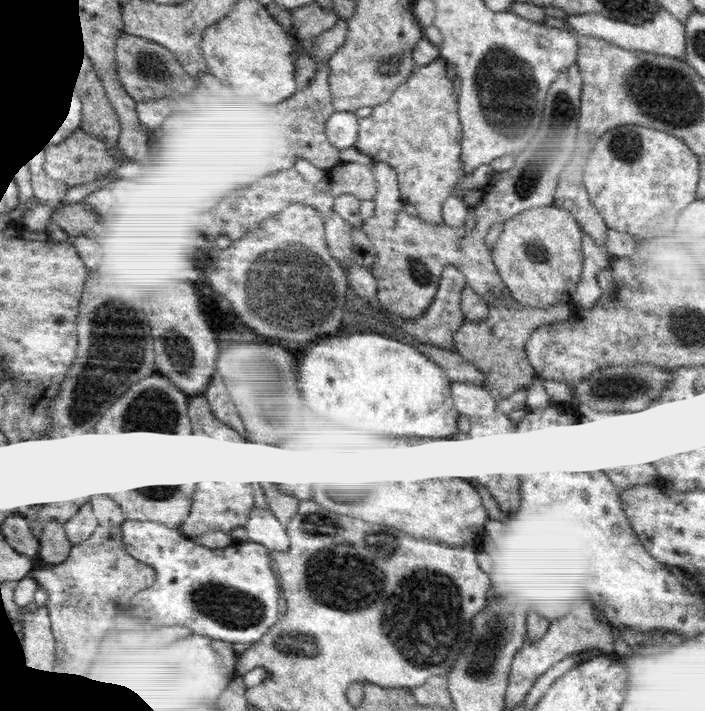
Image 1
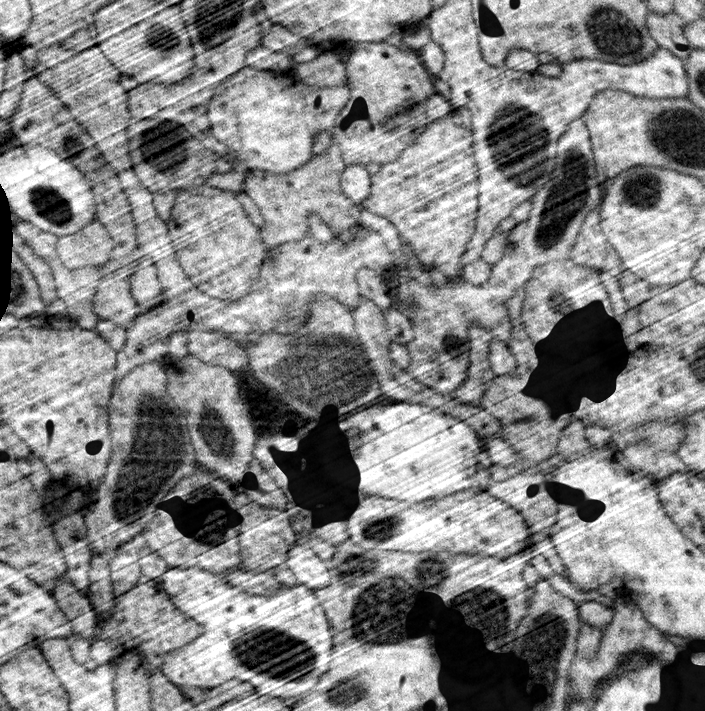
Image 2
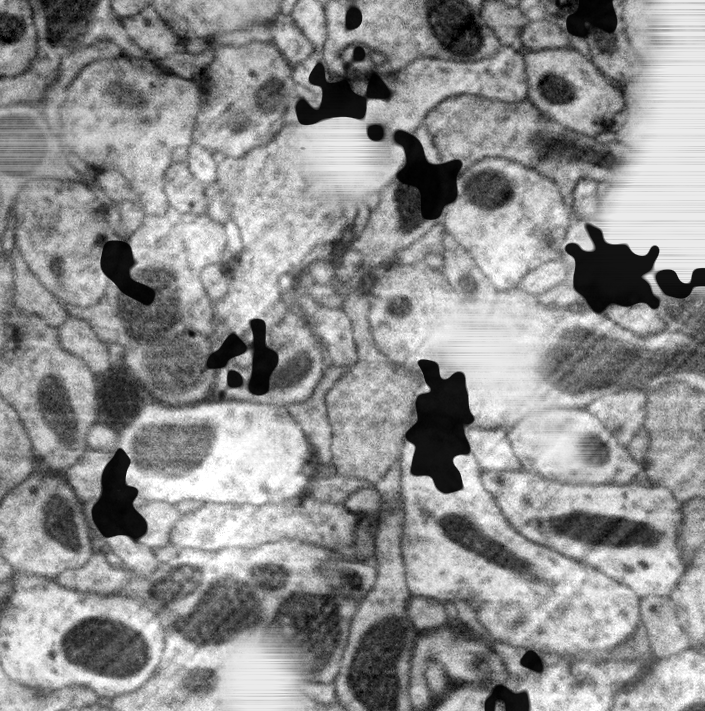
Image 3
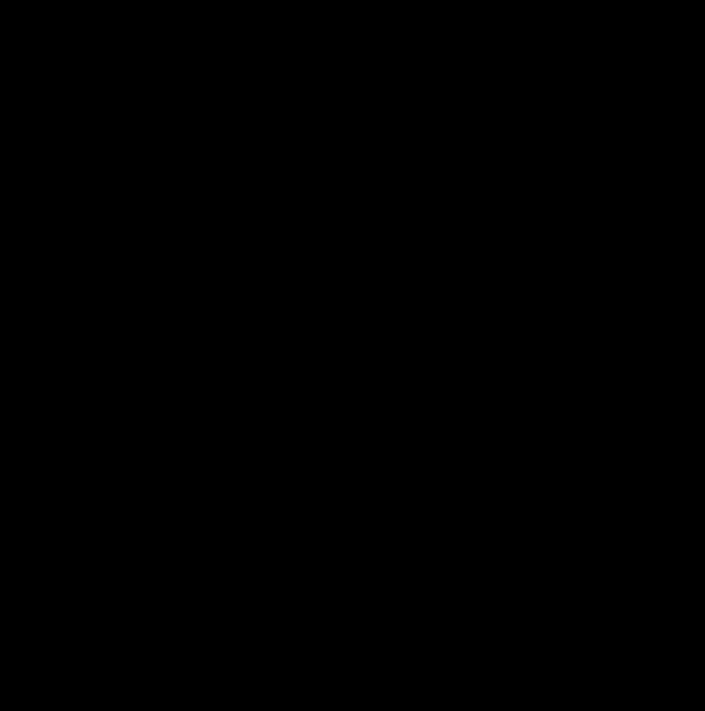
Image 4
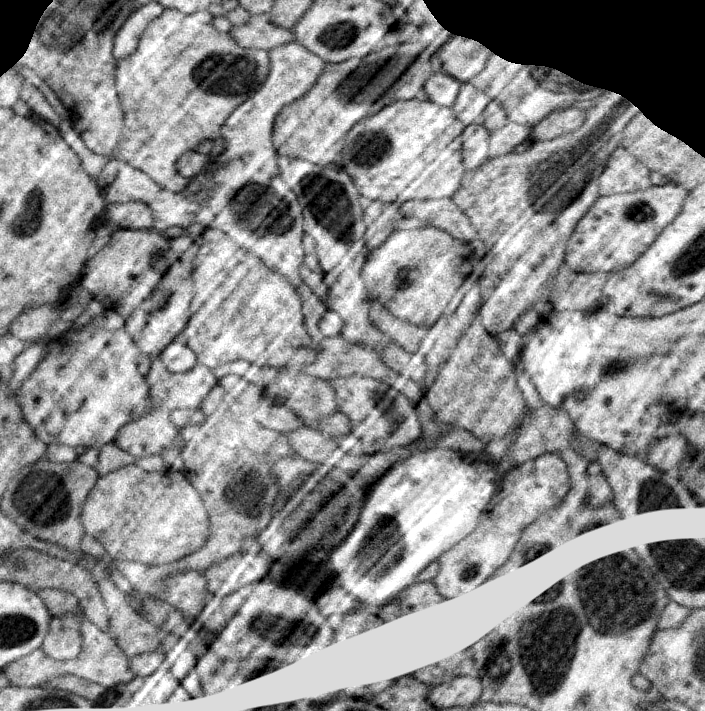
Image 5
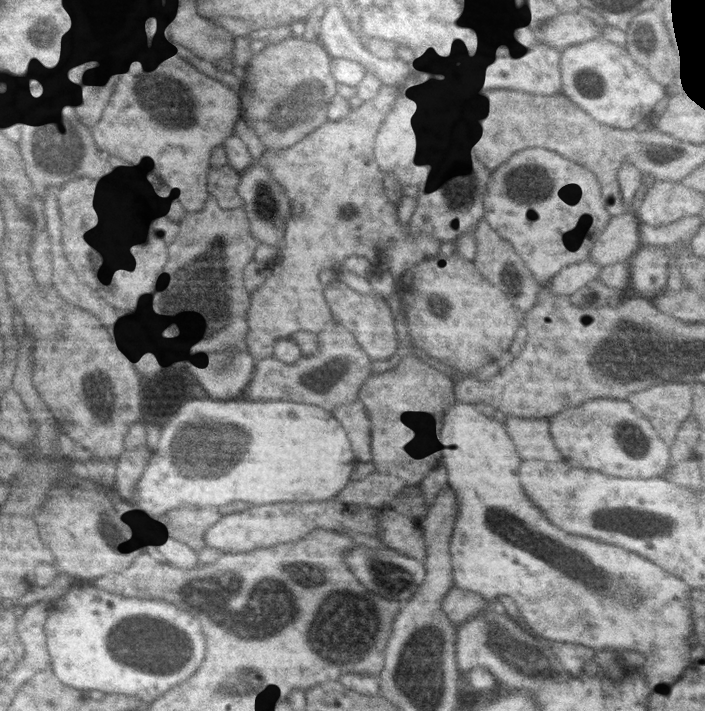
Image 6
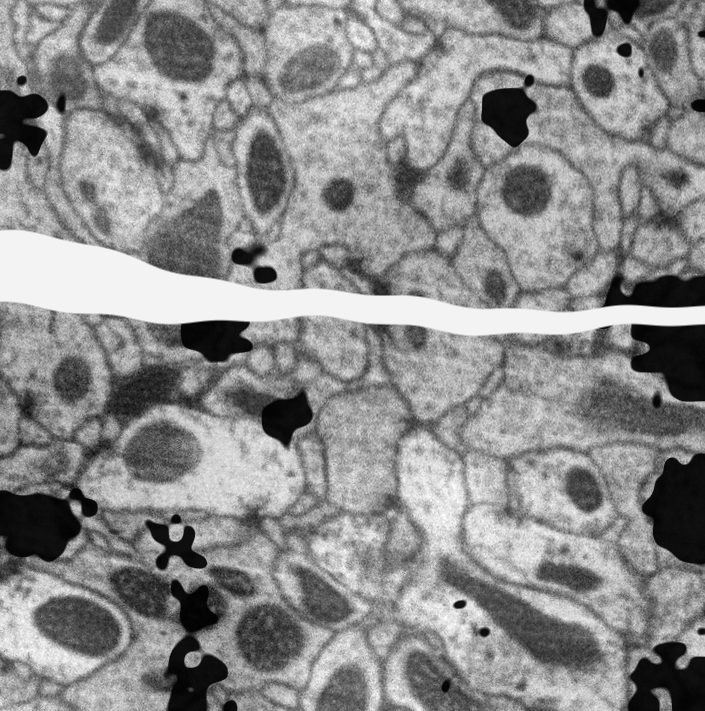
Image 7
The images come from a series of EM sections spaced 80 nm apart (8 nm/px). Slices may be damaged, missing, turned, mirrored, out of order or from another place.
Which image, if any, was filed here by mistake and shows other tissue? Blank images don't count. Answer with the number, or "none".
none

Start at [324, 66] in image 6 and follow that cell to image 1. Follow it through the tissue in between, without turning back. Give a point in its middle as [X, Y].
[377, 59]

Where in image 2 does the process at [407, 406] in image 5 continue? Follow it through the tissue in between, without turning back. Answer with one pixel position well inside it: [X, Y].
[441, 317]

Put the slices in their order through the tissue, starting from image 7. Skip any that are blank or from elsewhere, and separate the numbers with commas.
7, 6, 3, 5, 2, 1

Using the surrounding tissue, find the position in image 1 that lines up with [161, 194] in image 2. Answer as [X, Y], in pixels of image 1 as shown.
[148, 111]

